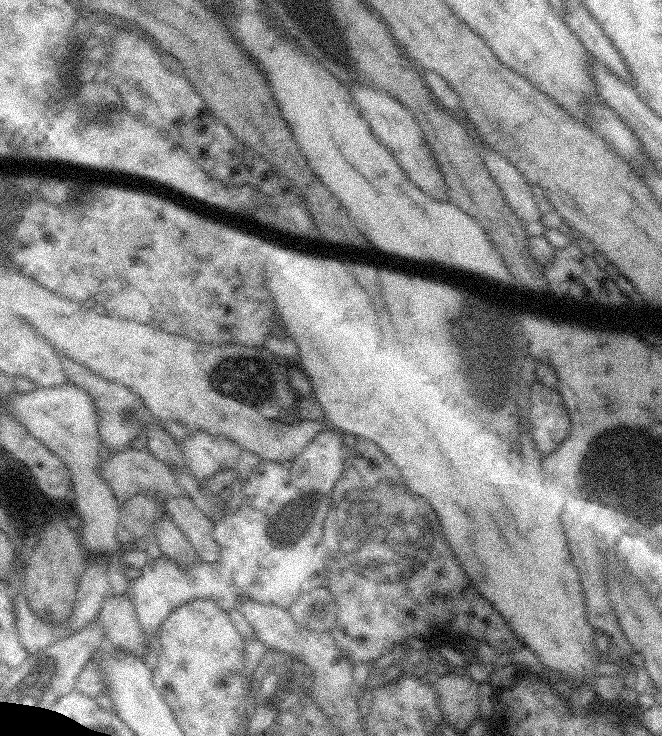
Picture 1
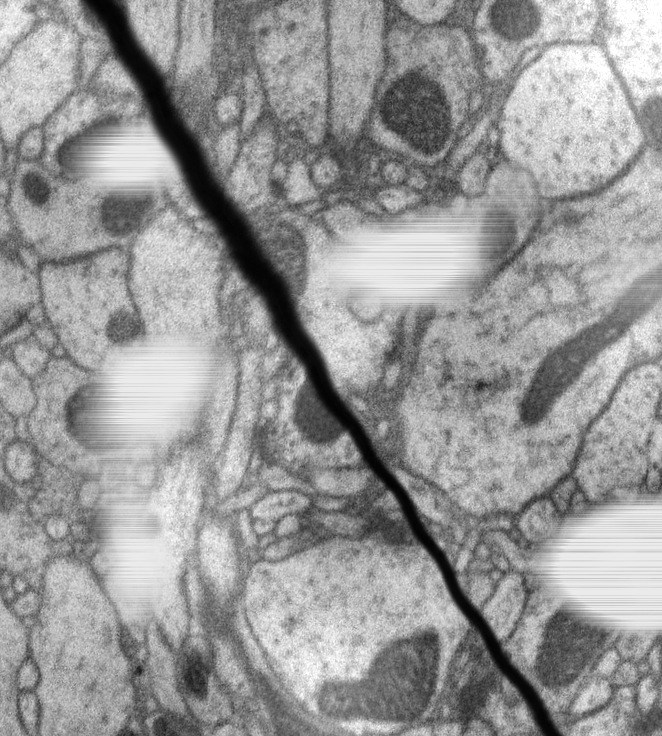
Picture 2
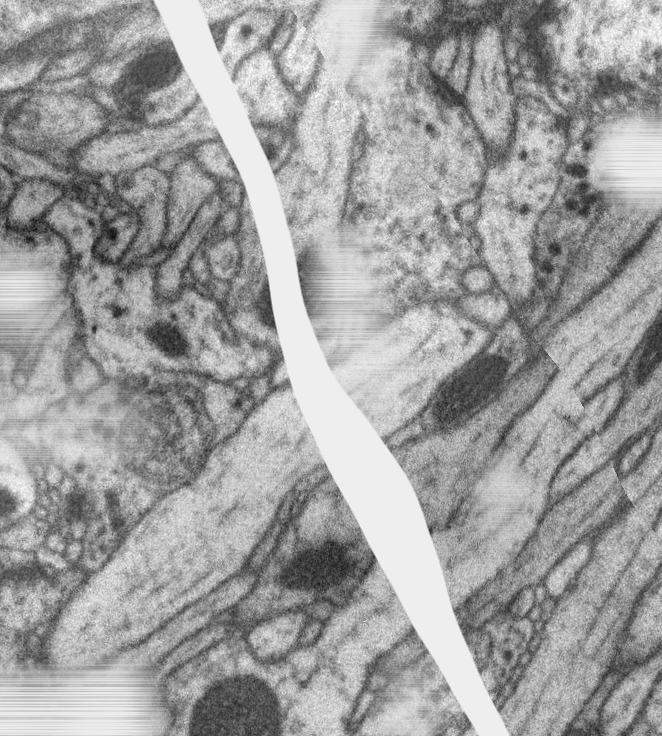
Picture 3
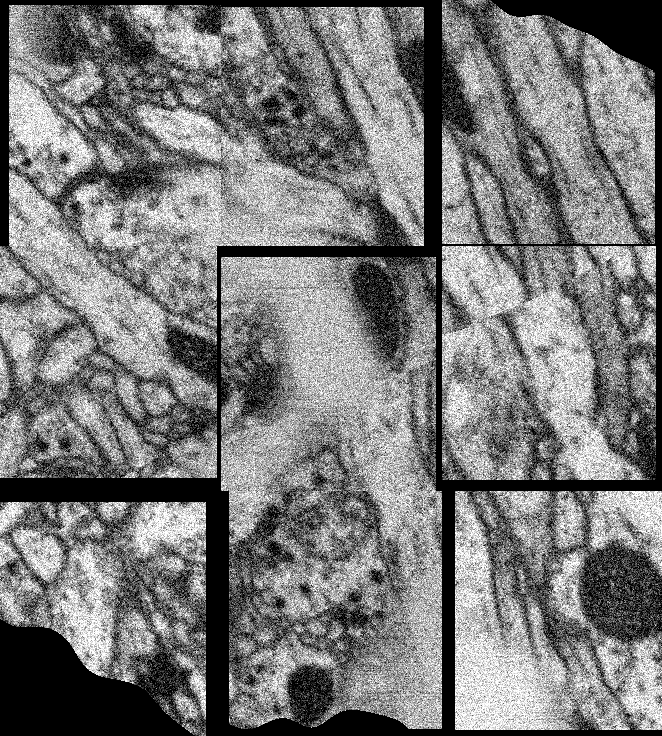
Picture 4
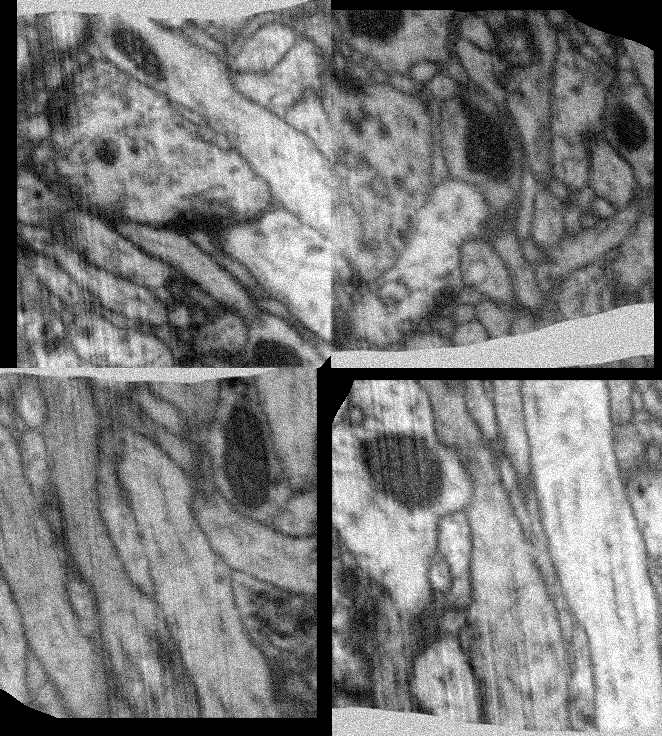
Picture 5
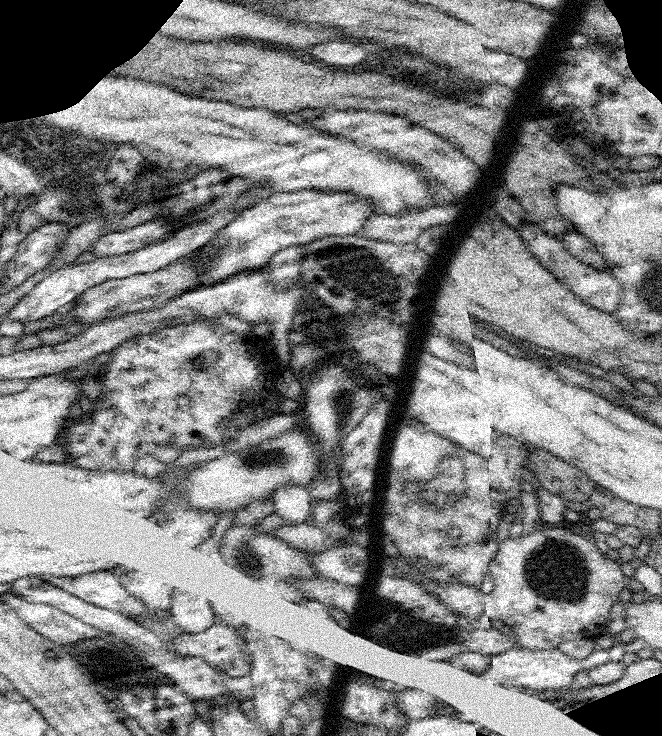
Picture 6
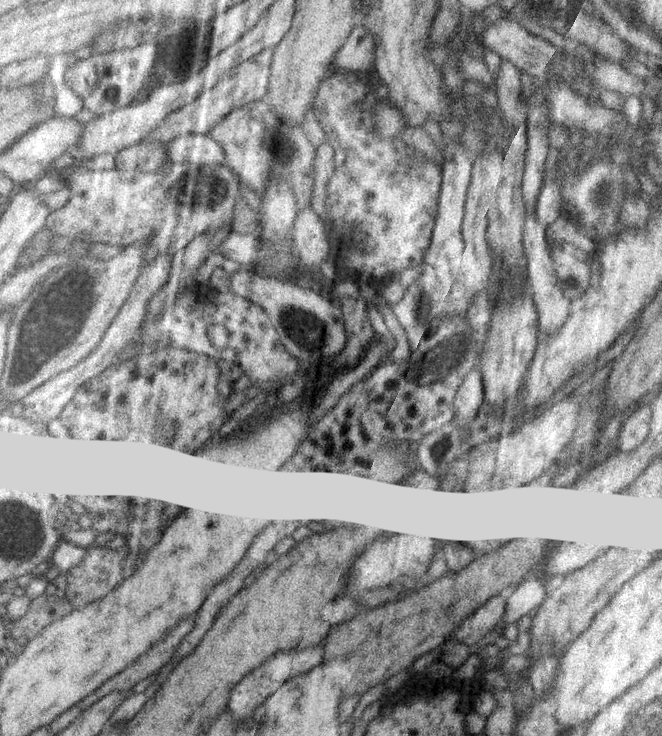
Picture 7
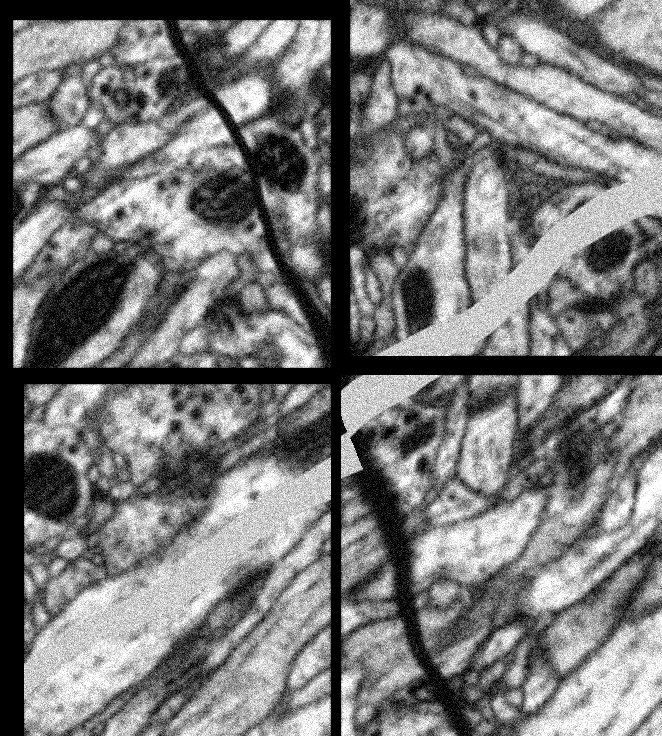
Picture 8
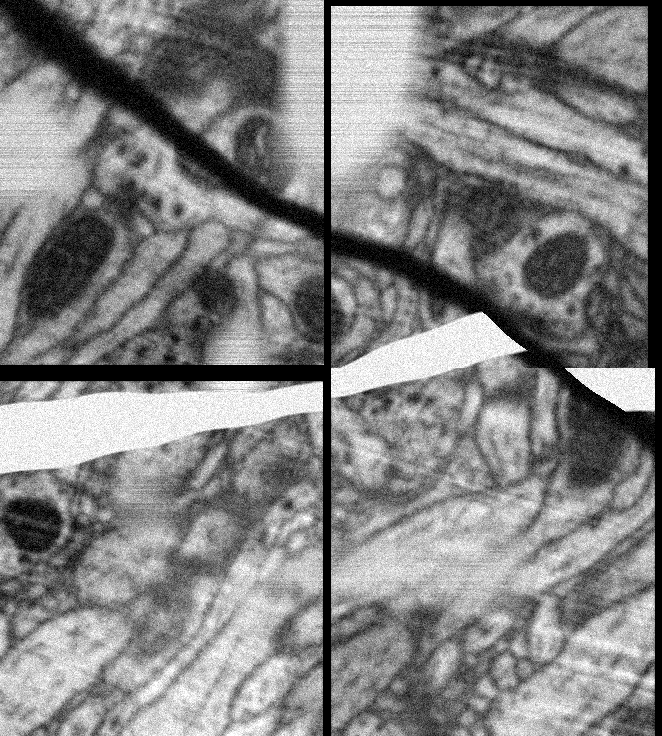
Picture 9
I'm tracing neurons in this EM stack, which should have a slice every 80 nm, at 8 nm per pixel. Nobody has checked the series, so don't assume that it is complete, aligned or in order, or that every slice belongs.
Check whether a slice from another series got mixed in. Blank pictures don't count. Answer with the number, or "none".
2

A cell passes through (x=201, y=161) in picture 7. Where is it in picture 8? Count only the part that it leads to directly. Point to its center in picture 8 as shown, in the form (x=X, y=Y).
(x=224, y=157)

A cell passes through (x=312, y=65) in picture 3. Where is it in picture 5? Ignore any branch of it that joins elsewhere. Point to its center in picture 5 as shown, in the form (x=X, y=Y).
(x=305, y=115)

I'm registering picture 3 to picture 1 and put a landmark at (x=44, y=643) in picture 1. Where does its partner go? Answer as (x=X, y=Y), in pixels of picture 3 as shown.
(x=3, y=117)

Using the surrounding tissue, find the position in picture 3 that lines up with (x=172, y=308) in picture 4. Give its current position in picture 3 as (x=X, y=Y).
(x=342, y=224)

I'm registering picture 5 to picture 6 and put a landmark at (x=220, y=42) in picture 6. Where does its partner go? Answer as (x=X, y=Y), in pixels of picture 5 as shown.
(x=129, y=689)

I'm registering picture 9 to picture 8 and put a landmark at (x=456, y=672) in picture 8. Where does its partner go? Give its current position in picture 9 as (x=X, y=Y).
(x=460, y=654)

